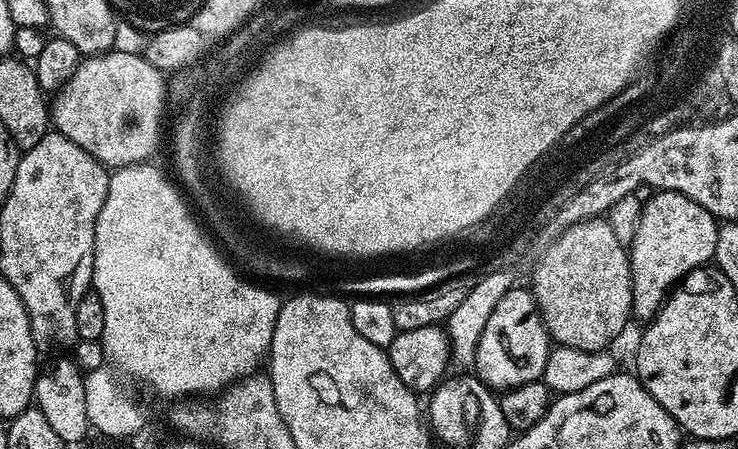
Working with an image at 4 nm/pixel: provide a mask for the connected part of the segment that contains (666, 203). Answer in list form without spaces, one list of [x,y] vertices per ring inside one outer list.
[[[656,190],[640,209],[638,230],[630,245],[632,315],[638,321],[656,319],[665,300],[687,272],[700,268],[716,254],[720,229],[715,216],[681,192]]]

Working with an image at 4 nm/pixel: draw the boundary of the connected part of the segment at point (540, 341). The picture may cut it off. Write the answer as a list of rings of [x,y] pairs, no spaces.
[[[513,286],[506,294],[502,294],[498,306],[494,306],[494,314],[490,314],[490,318],[486,318],[486,330],[482,330],[480,341],[476,347],[474,368],[480,379],[493,390],[517,388],[543,377],[549,351],[548,329],[544,326],[544,317],[541,316],[540,308],[536,305],[535,296],[527,287]]]

